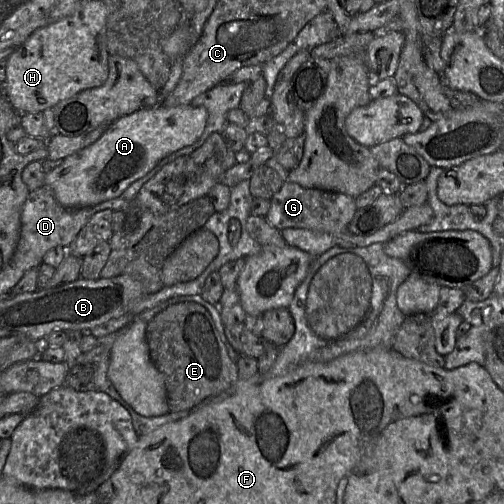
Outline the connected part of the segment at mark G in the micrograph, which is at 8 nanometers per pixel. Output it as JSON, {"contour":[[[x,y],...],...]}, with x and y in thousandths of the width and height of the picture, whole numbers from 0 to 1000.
{"contour":[[[565,359],[556,377],[536,395],[536,413],[526,435],[556,460],[567,452],[611,454],[659,466],[669,488],[698,490],[690,444],[708,419],[704,393],[690,387],[627,373],[603,373]]]}

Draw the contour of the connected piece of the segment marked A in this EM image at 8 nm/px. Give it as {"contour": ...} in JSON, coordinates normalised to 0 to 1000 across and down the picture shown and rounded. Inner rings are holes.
{"contour":[[[377,206],[347,212],[310,208],[244,230],[222,244],[185,286],[133,310],[115,331],[91,343],[89,367],[105,377],[115,403],[131,413],[187,409],[234,393],[262,363],[286,351],[323,313],[385,286],[401,268],[409,240],[409,216],[383,212]]]}

